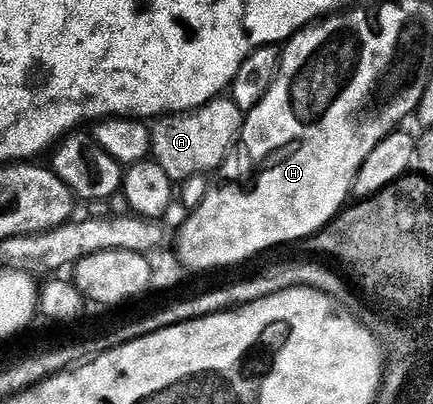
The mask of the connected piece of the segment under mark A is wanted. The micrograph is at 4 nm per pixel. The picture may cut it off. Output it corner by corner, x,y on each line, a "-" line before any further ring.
229,96
210,98
197,110
162,116
152,123
152,161
157,162
175,184
181,184
196,174
205,174
208,170
220,171
225,159
230,157
241,133
243,110
225,97

